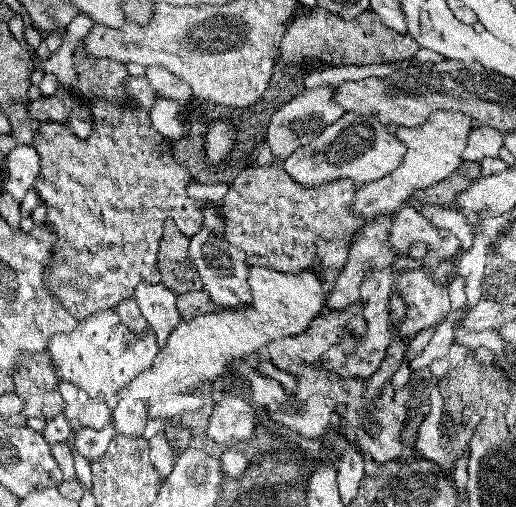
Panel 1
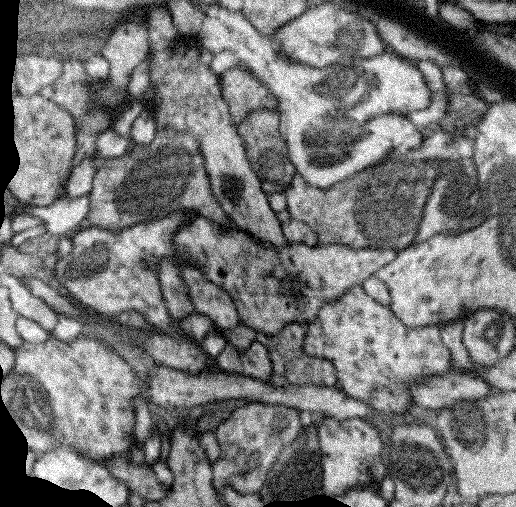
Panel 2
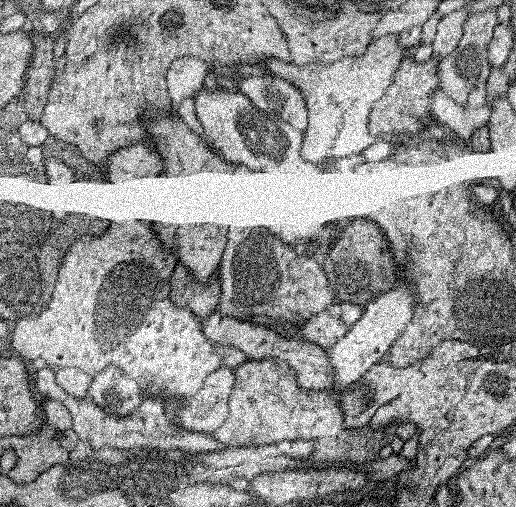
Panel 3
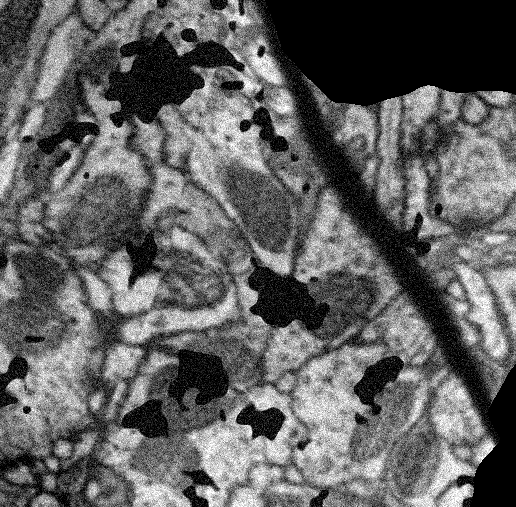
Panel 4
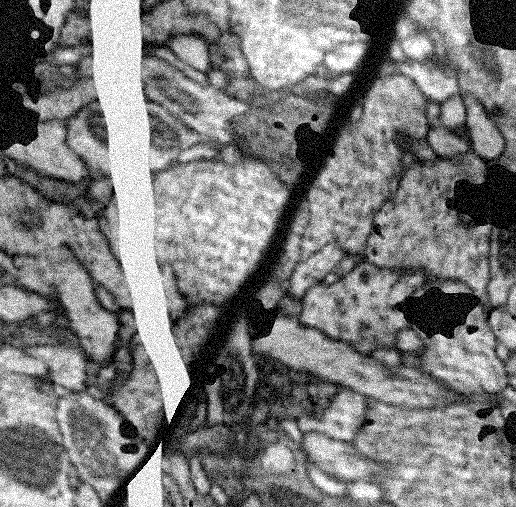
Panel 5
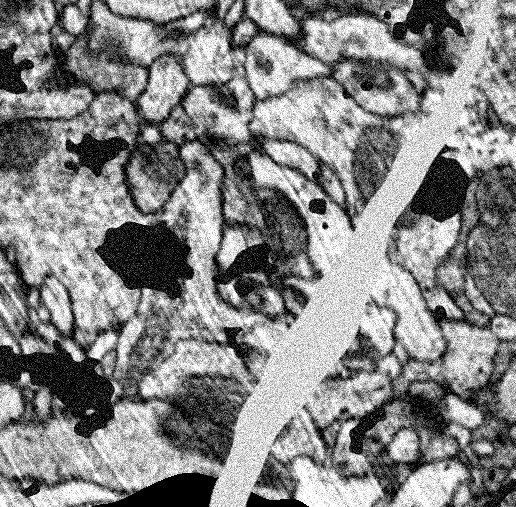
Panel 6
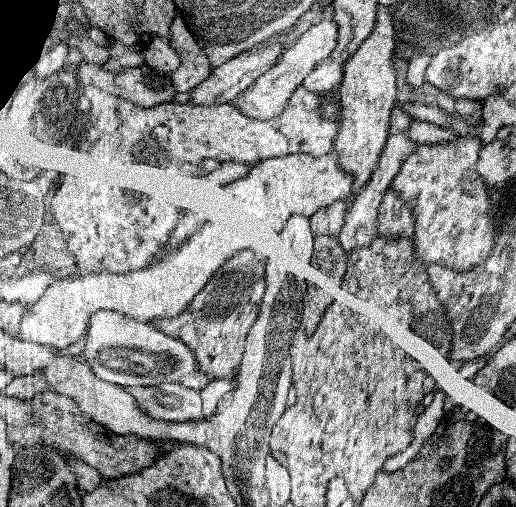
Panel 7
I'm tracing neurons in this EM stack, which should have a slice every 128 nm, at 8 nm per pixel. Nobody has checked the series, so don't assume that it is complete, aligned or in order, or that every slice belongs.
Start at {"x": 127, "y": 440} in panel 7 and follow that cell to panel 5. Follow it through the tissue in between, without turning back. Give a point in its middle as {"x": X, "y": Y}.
{"x": 171, "y": 17}

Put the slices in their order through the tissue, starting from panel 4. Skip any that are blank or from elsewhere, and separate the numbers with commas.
4, 2, 3, 6, 7, 1, 5

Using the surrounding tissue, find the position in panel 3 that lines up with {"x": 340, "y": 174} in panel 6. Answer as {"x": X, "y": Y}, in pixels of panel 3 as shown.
{"x": 164, "y": 304}

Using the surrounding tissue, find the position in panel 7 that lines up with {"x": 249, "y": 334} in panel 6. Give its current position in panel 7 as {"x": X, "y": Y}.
{"x": 167, "y": 433}

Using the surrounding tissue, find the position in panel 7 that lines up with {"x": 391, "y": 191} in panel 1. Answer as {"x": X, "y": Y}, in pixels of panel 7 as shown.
{"x": 105, "y": 293}

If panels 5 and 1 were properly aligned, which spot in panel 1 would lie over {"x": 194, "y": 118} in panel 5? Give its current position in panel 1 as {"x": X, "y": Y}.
{"x": 321, "y": 130}

